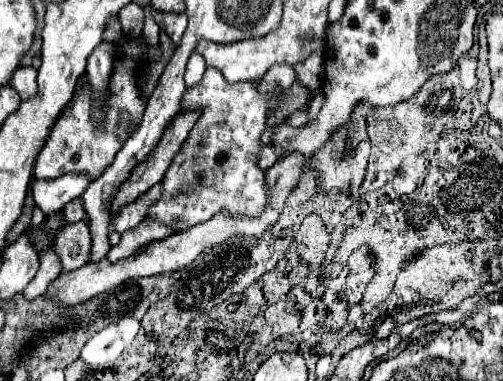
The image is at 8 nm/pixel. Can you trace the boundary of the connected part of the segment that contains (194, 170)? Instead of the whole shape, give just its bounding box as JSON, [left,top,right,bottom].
[145,69,285,231]

